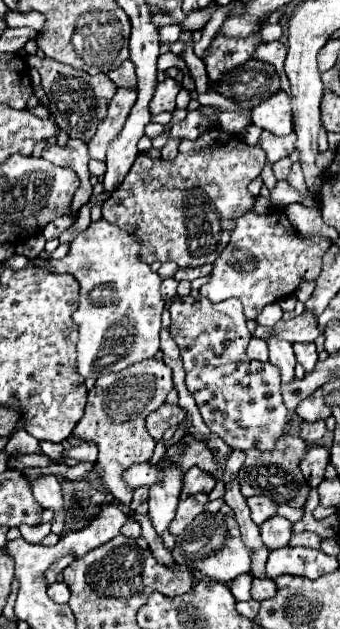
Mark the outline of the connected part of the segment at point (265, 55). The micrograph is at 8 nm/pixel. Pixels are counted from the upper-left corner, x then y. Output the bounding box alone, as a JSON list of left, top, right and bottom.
[253,41,291,95]

